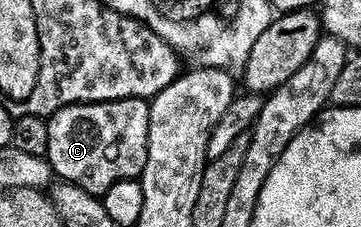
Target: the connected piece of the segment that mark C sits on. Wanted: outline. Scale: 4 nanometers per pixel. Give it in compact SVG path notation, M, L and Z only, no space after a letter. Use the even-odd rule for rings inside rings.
M122 97L116 101L80 101L78 105L61 105L56 113L46 118L49 127L49 147L47 148L47 162L51 164L51 172L60 182L69 185L80 185L85 191L101 195L105 191L109 191L109 187L113 187L113 183L117 183L121 179L129 179L134 181L142 178L143 168L145 167L145 159L147 158L147 144L149 143L149 111L150 104L141 97Z

